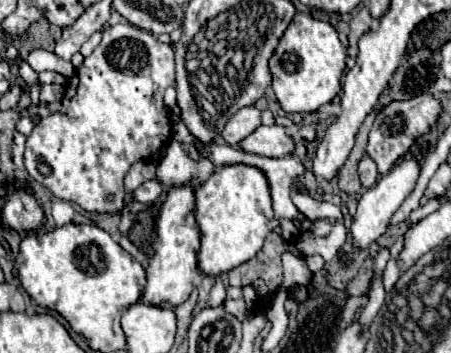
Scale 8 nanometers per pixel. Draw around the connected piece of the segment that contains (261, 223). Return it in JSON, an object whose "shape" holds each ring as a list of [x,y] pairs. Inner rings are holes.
{"shape":[[[245,164],[217,168],[203,186],[195,188],[195,220],[201,230],[197,268],[213,278],[255,258],[269,232],[279,228],[279,220],[271,212],[267,178],[257,168]]]}

